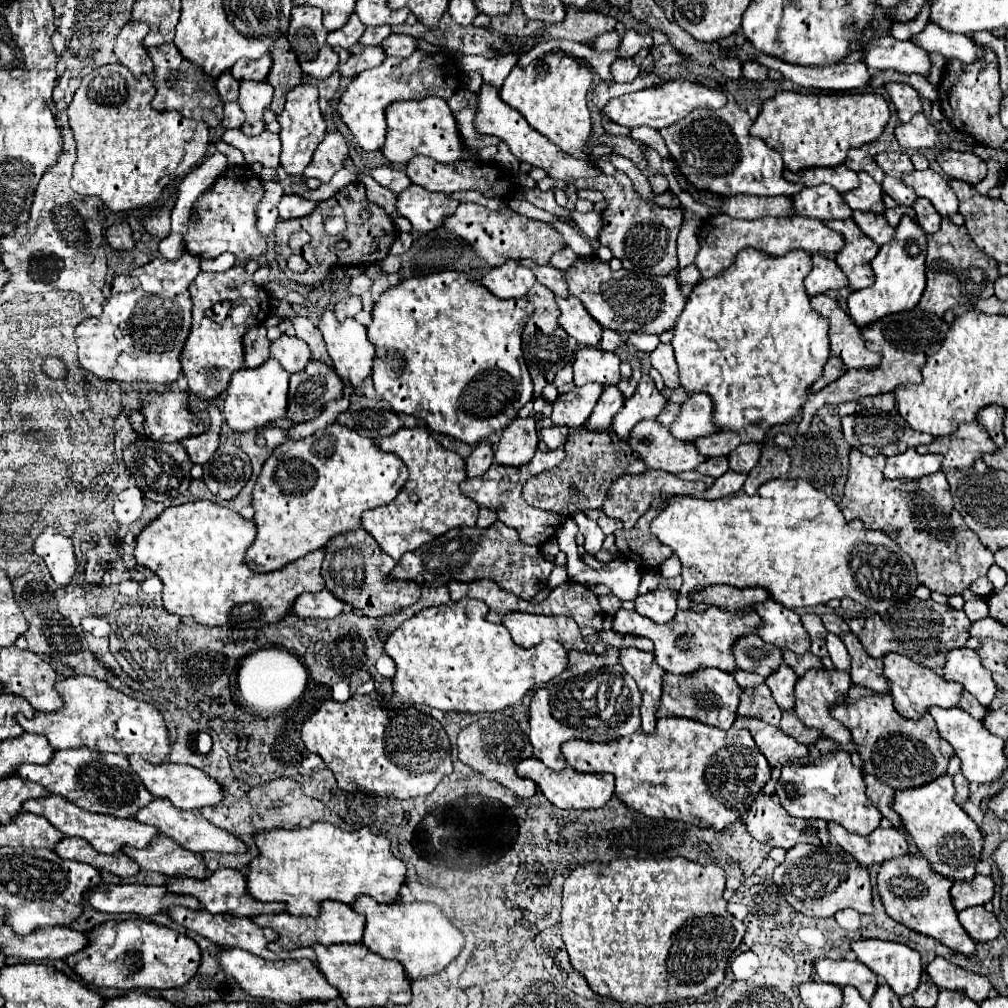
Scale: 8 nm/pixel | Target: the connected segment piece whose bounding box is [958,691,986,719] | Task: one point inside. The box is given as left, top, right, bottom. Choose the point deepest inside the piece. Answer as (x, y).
(967, 703)

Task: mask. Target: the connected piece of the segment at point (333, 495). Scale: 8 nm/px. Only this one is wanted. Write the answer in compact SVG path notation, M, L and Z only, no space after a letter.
M332 423L300 441L284 441L266 459L254 485L252 507L258 535L252 547L246 551L246 565L254 573L270 573L314 549L324 547L334 535L358 529L360 515L366 509L376 509L394 501L406 479L408 469L398 455L380 451L374 447L374 441L358 435L352 429L346 429L340 423Z

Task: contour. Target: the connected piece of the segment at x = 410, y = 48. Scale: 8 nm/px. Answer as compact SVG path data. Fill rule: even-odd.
M392 33L390 37L386 37L382 41L382 49L386 51L386 55L392 55L392 57L410 57L414 51L416 51L416 39L410 37L410 35L398 35L398 33Z

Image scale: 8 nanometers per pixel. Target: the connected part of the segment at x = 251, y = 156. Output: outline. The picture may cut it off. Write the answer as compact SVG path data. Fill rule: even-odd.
M226 131L222 137L228 145L242 151L246 165L260 163L262 167L280 167L280 137L270 131L262 131L256 137L246 137L240 131Z

